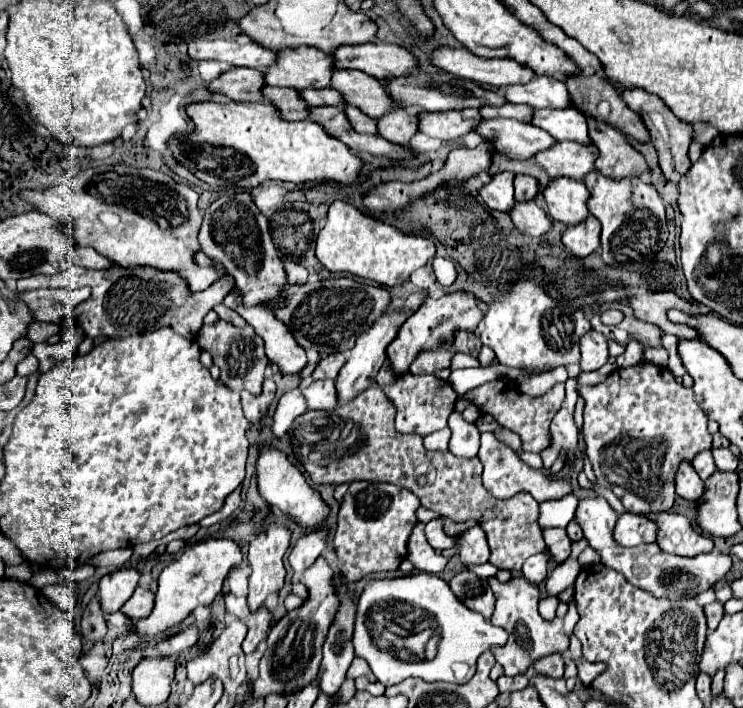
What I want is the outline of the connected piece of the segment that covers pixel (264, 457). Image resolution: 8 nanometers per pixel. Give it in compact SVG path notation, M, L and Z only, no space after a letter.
M264 449L258 457L258 491L260 495L272 505L272 507L278 507L282 511L282 515L298 525L302 525L304 529L310 529L310 527L316 527L320 523L326 521L328 513L330 513L330 507L322 501L320 493L314 491L304 475L288 461L288 457L276 449Z

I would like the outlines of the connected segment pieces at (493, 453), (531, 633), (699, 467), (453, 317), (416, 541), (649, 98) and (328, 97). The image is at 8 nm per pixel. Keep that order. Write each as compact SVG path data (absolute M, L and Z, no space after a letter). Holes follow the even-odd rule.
M482 433L478 459L482 461L483 465L482 483L494 497L506 499L518 491L528 491L536 501L544 501L544 499L558 499L572 491L572 487L566 481L554 481L548 473L530 469L510 447L506 447L502 441L498 441L494 433Z
M490 577L488 583L490 583L490 587L494 591L494 597L496 597L496 609L490 617L490 621L492 621L492 625L498 625L498 627L506 629L506 633L508 633L506 645L502 645L500 649L490 649L490 651L496 657L496 661L504 667L506 675L514 677L514 675L526 673L534 665L534 661L542 659L544 655L568 651L570 635L572 635L572 629L578 621L578 611L576 611L574 601L570 601L570 609L568 609L564 619L556 617L552 621L546 621L538 613L540 593L538 593L536 585L528 583L522 577L512 577L506 583L500 583L496 577Z
M704 449L704 451L696 453L694 459L692 459L692 465L694 465L696 473L700 475L700 479L708 479L716 471L716 465L714 465L710 449Z
M470 291L446 293L440 299L432 299L430 295L426 295L420 309L416 313L412 313L402 323L402 327L398 329L398 335L394 337L394 341L386 349L390 371L394 375L404 375L410 369L412 361L418 357L418 353L438 351L442 347L450 347L456 331L460 331L460 329L462 331L476 331L478 323L484 317L484 311L478 305L480 305L480 299ZM440 339L444 339L444 343L440 343Z
M418 521L410 533L406 559L414 565L414 569L426 571L426 573L440 573L448 563L448 559L436 555L434 549L430 547L430 543L424 539L424 523L422 521Z
M618 87L616 89L622 91L622 99L624 103L636 111L638 115L642 115L642 119L646 119L646 127L650 127L650 135L654 135L654 147L658 151L658 159L660 159L660 167L662 167L662 173L668 181L672 181L672 173L676 175L686 175L692 167L692 161L688 157L688 147L692 143L692 135L694 135L694 129L692 129L692 123L686 123L682 119L678 119L668 107L666 103L658 97L658 95L652 95L640 87L632 87L632 89L626 89L626 87Z
M328 87L328 89L304 89L300 91L300 95L310 103L310 105L334 105L344 109L348 103L342 101L342 95L336 93L336 89Z

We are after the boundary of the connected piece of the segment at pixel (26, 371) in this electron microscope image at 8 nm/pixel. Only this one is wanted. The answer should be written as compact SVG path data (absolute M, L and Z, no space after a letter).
M28 355L26 359L22 359L18 363L18 367L16 367L16 373L22 375L22 377L26 377L26 375L30 375L34 371L38 371L38 359L34 355Z

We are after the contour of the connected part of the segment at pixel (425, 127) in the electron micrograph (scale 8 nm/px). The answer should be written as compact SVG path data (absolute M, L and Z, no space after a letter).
M478 109L446 111L446 113L420 113L420 133L440 141L456 141L478 129L482 117Z

